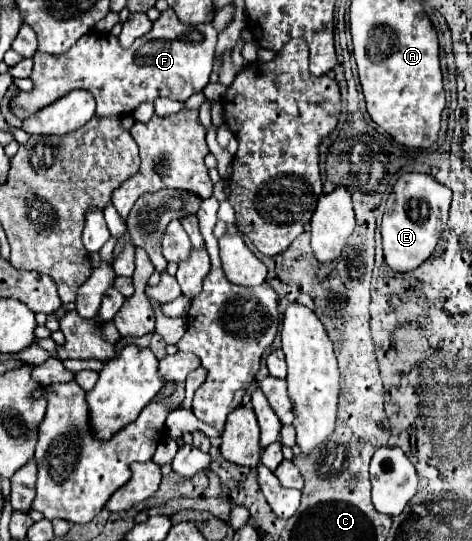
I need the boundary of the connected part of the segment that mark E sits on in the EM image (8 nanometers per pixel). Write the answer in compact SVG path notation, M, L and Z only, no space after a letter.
M404 174L392 188L382 218L384 260L394 272L418 268L434 252L440 234L446 230L452 190L436 182L430 174Z

